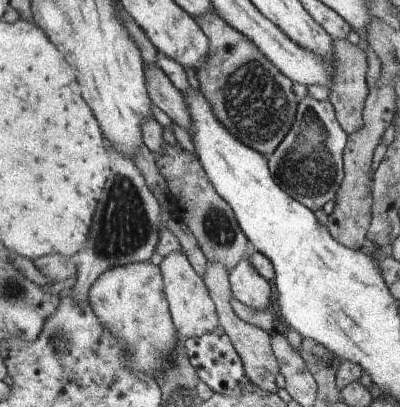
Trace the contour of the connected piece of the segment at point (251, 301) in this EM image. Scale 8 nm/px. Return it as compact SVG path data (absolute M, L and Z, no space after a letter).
M243 257L228 273L232 296L239 302L255 310L270 307L273 290L269 281L253 268L249 257Z

